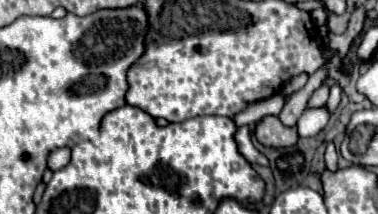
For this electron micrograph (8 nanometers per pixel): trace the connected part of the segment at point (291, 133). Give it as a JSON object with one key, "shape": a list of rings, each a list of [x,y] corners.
{"shape":[[[270,115],[256,125],[256,139],[264,147],[290,149],[298,143],[298,133],[296,133],[296,127],[284,127],[278,117]]]}

